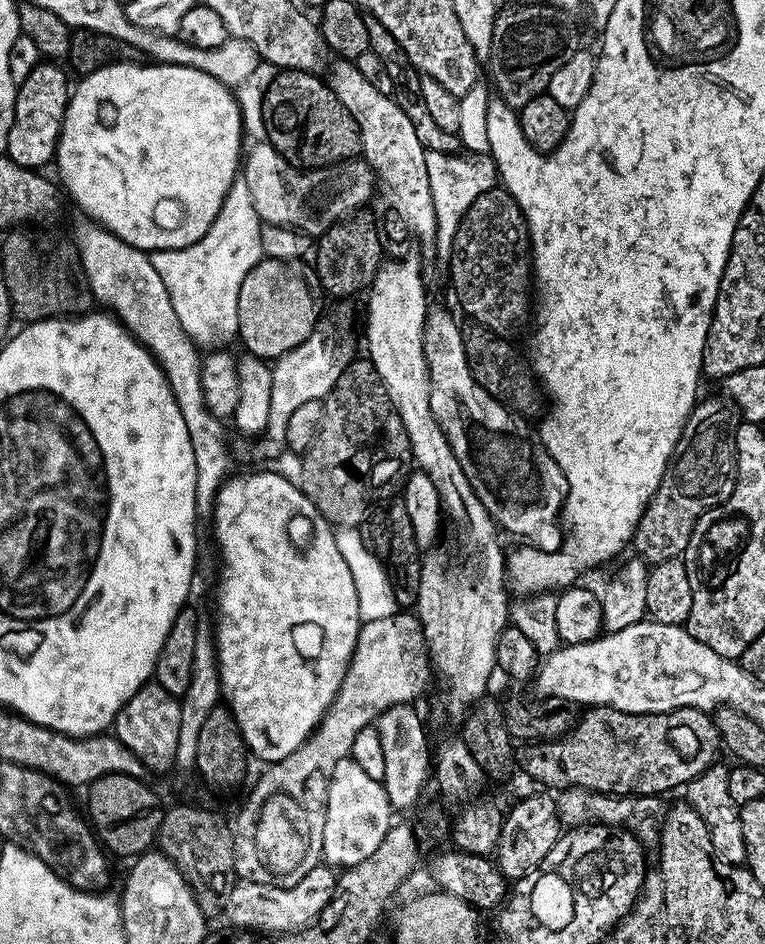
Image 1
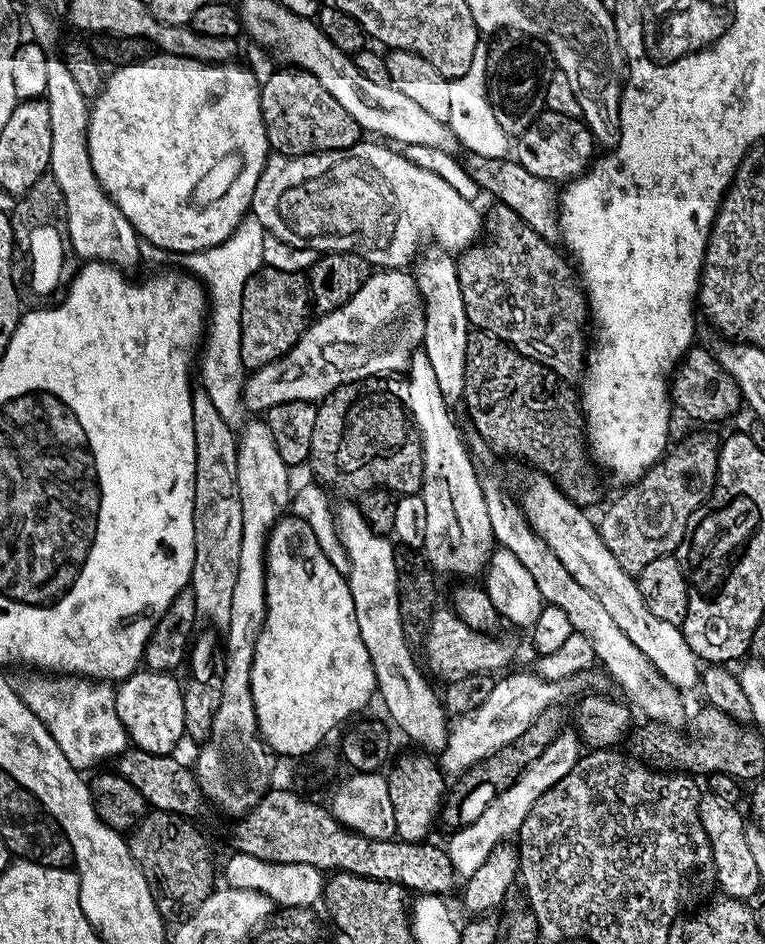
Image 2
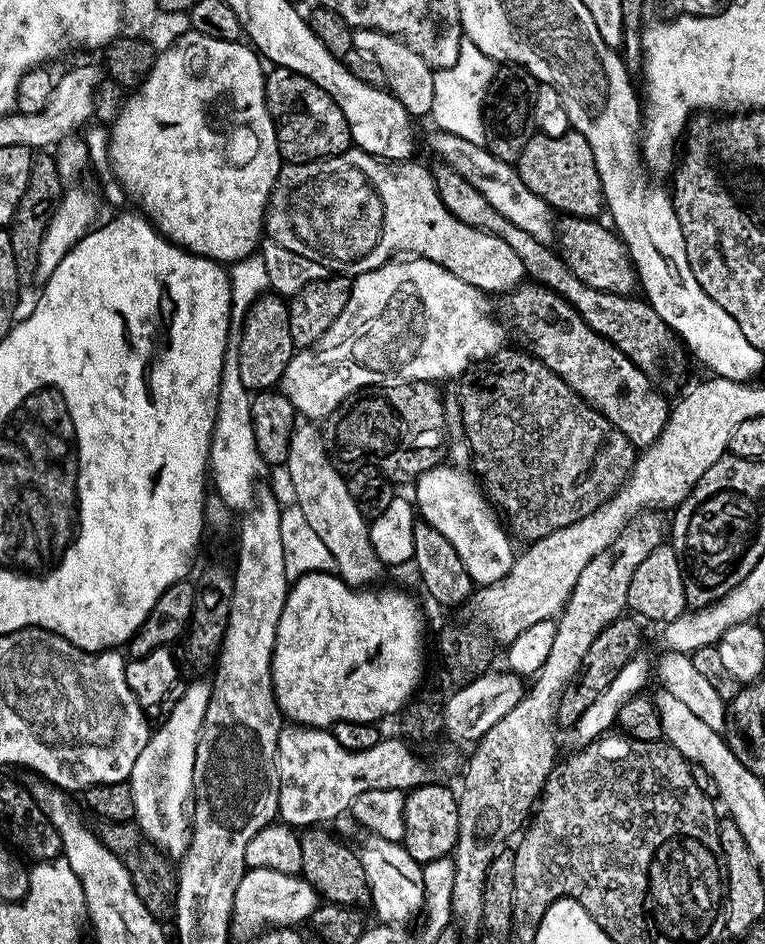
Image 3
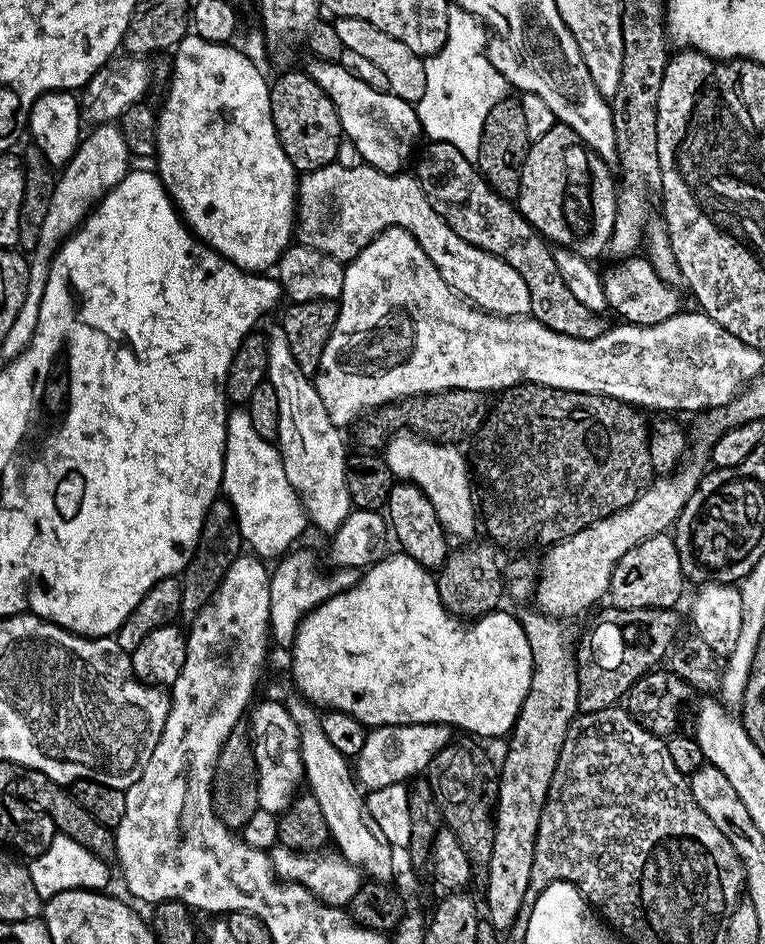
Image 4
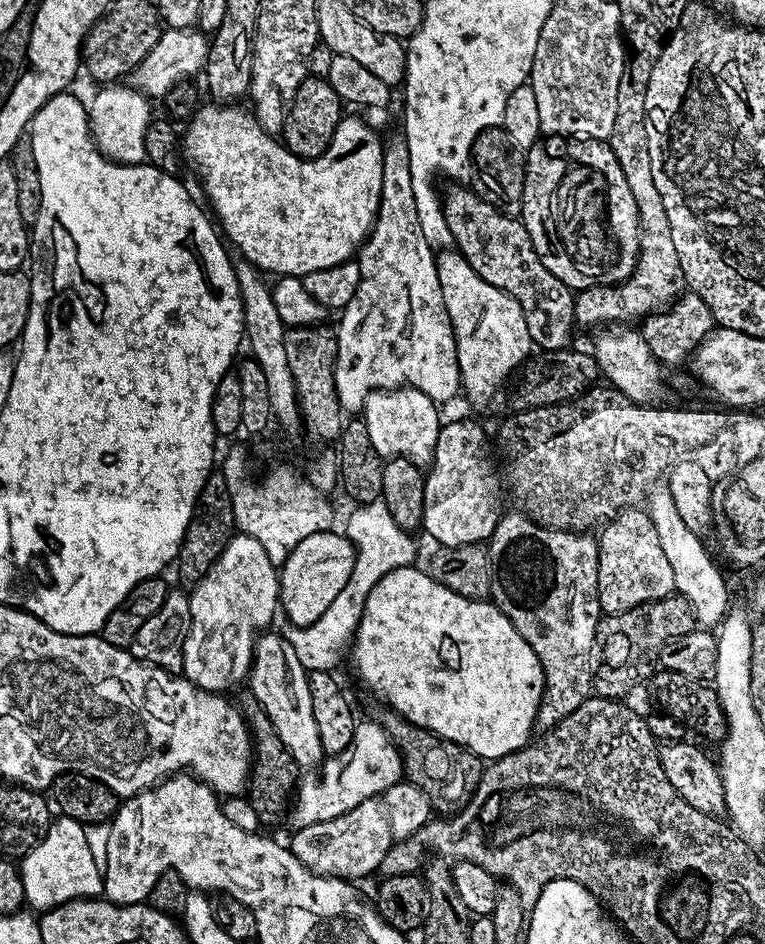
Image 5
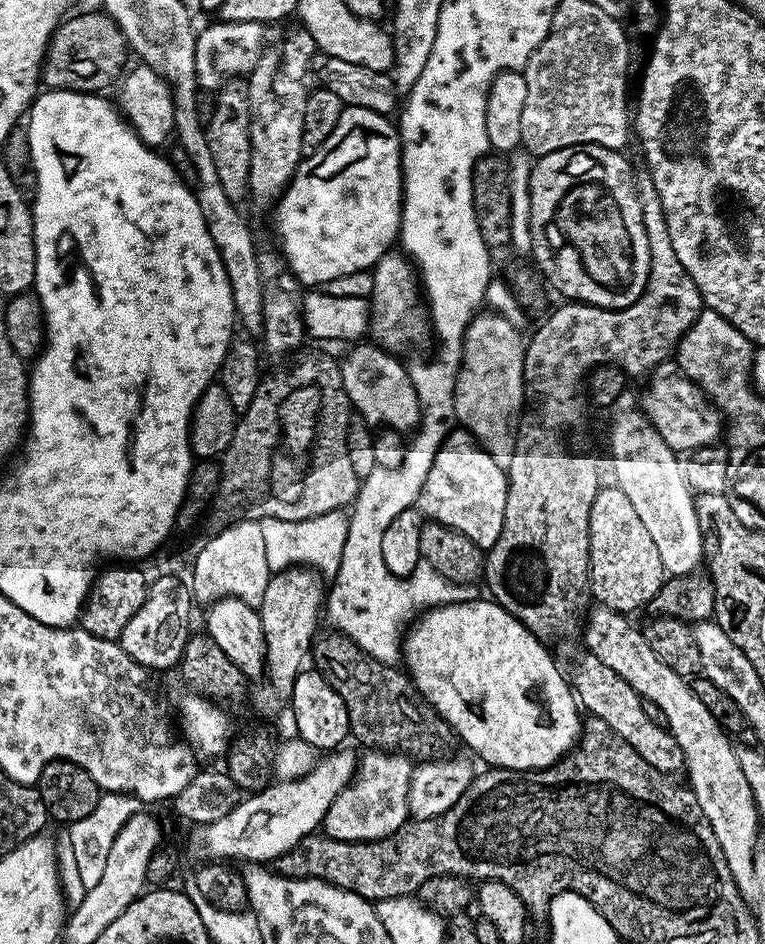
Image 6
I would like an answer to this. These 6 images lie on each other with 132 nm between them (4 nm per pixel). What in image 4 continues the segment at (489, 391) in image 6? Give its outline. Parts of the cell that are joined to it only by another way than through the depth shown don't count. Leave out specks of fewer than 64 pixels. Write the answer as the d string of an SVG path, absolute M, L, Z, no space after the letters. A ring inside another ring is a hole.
M333 162L305 172L299 177L296 185L296 226L294 236L299 243L310 250L318 250L330 258L347 262L353 260L374 237L388 228L404 228L422 246L422 250L434 262L442 278L456 291L456 295L471 302L482 312L490 312L494 316L526 316L532 311L530 306L530 290L526 290L526 282L522 282L522 274L514 270L502 258L482 250L478 246L470 246L430 206L419 180L412 174L383 172L363 162L356 162L351 168L348 164Z

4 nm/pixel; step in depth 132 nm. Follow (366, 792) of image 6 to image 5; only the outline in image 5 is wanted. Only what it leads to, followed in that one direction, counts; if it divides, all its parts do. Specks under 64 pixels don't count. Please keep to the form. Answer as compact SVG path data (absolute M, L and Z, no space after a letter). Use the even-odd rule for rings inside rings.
M379 799L362 802L348 813L330 821L316 822L291 833L290 847L294 858L319 876L337 876L340 880L360 882L363 876L380 872L382 858L394 843L390 834L390 822Z

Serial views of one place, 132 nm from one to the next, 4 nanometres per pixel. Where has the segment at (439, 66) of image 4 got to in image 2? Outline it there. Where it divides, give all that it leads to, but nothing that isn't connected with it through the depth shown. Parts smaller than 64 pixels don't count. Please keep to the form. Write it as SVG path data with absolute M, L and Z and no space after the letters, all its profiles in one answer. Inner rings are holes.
M481 42L474 50L474 62L470 70L462 74L450 86L450 118L447 124L452 128L461 149L465 153L482 158L503 160L510 152L510 137L502 130L492 103L488 100L488 52L487 43Z

